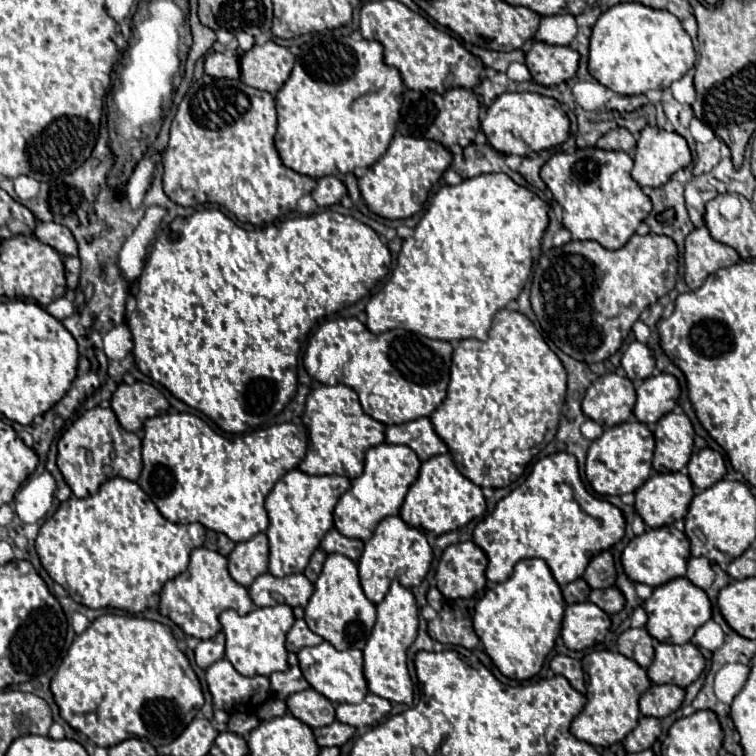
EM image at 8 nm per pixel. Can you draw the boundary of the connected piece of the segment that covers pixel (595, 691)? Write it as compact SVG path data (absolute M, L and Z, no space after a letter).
M593 650L583 658L583 670L587 674L587 704L571 724L571 734L591 746L611 746L625 740L625 736L639 722L639 696L651 686L645 668L611 650Z

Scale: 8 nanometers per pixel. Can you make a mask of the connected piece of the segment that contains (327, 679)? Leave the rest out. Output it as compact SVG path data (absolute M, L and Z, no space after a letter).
M321 642L313 648L303 648L297 652L299 668L303 670L305 680L311 684L313 690L323 694L331 702L361 702L367 696L367 682L363 676L363 654L357 648L349 650L335 650L329 642Z

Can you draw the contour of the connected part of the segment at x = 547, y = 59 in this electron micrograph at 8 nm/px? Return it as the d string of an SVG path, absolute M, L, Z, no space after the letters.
M533 42L525 54L525 66L535 82L543 86L557 86L575 76L579 54L569 46L551 46L545 42Z

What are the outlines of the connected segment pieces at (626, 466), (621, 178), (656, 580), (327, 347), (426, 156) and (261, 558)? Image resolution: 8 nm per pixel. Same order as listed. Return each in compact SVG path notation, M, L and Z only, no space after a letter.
M629 420L607 428L603 436L593 440L593 444L587 450L585 478L591 484L591 488L603 496L621 496L627 492L635 492L649 478L653 448L653 432L637 420Z
M595 146L577 150L577 152L559 152L553 154L541 168L541 180L551 190L553 198L563 208L563 226L571 232L573 240L595 240L607 250L617 250L635 234L637 226L649 216L651 200L643 194L641 186L631 178L633 160L627 152L605 152Z
M675 526L649 528L645 534L635 536L621 554L621 564L623 564L627 578L631 582L643 582L651 588L685 576L687 560L689 560L689 540Z
M337 318L323 322L309 338L309 346L303 354L303 366L307 374L321 384L345 384L353 388L361 400L363 410L377 422L403 424L415 418L429 416L445 398L449 384L449 366L451 366L451 344L443 340L431 340L401 328L373 334L357 318Z
M395 134L385 156L377 160L373 166L369 166L367 172L359 178L361 198L365 200L367 208L381 218L409 218L423 208L429 190L443 176L449 164L451 152L443 148L439 142Z
M257 534L247 542L239 542L233 552L227 556L229 560L229 574L241 586L251 586L259 574L267 572L267 536Z

